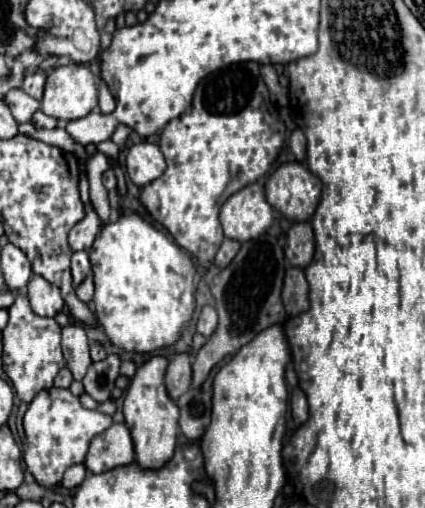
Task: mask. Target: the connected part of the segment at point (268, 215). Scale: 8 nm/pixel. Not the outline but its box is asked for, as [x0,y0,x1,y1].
[220,181,274,243]

